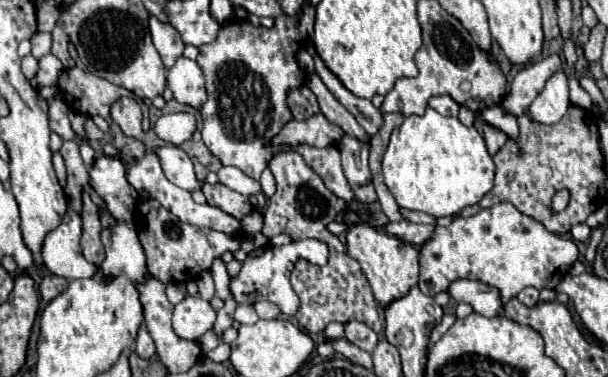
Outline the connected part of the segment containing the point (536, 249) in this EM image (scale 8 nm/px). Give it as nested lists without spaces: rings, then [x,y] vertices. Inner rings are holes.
[[[502,202],[470,218],[456,216],[450,226],[436,226],[434,236],[420,248],[420,290],[426,296],[436,296],[448,290],[452,280],[468,278],[500,290],[502,304],[506,304],[522,288],[554,288],[576,258],[578,246],[574,240],[548,232],[540,222]]]

